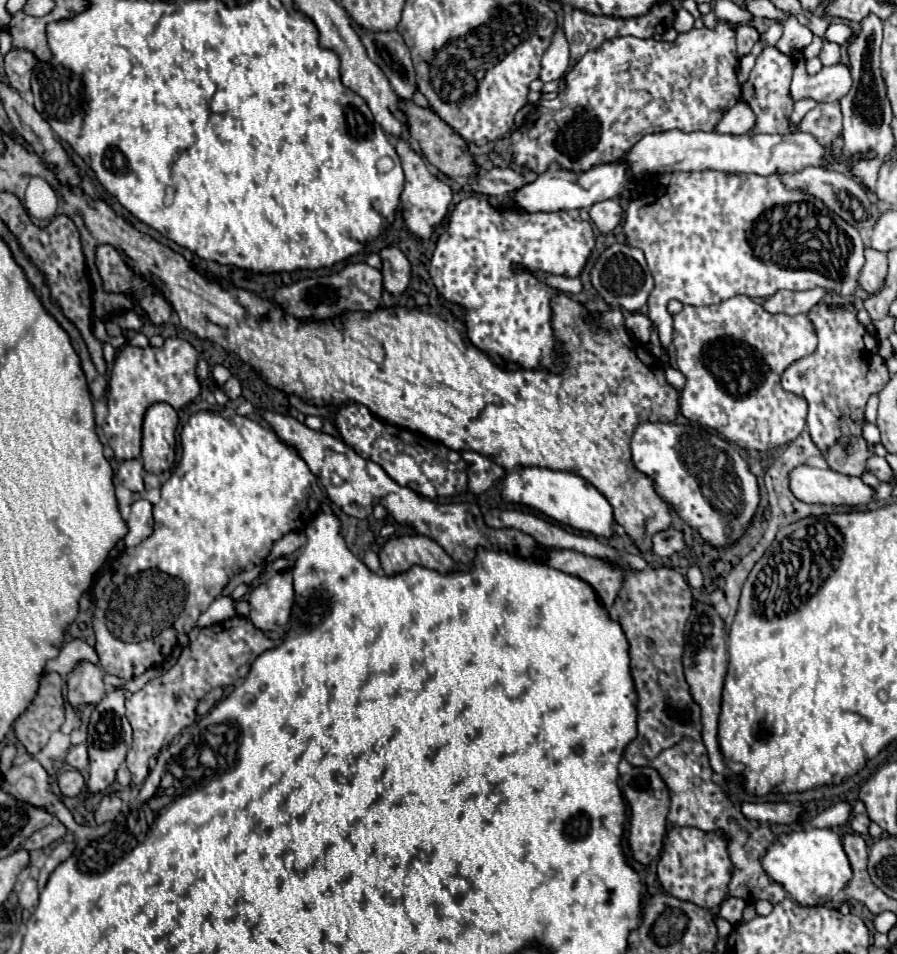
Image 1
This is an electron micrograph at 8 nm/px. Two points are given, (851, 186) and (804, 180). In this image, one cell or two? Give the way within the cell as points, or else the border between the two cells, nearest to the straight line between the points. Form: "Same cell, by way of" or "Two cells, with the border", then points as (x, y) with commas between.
Same cell, by way of (834, 179)

